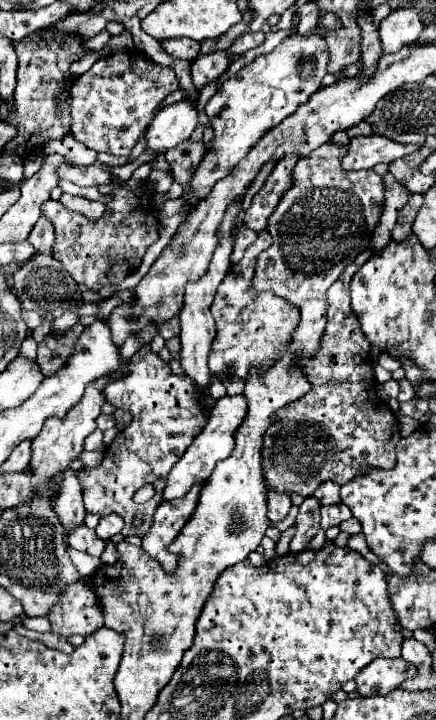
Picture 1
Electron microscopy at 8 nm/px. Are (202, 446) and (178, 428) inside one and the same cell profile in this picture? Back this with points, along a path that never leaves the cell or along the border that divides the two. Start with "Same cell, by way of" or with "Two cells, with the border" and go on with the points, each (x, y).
Two cells, with the border (163, 501), (163, 489), (166, 488), (166, 480), (170, 470), (186, 453), (194, 438), (206, 427), (209, 420), (208, 413)

